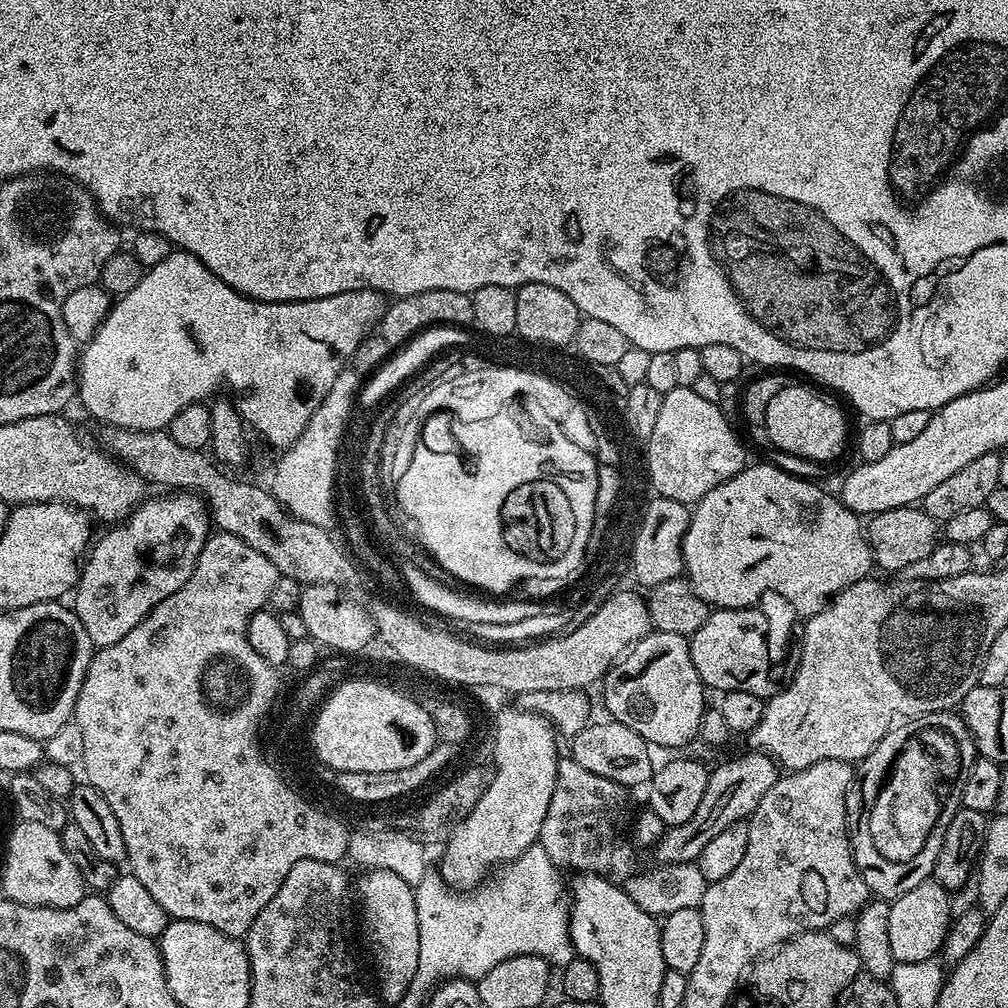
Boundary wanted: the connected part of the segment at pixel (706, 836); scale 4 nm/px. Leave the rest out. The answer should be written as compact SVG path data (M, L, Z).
M751 751L709 771L706 794L702 794L702 802L698 805L698 810L694 810L694 818L690 818L690 822L685 824L669 827L656 841L654 853L656 852L657 865L693 863L702 854L706 842L712 841L719 832L726 830L726 826L751 817L758 802L766 798L766 790L770 790L770 786L774 786L778 779L776 761L762 751Z

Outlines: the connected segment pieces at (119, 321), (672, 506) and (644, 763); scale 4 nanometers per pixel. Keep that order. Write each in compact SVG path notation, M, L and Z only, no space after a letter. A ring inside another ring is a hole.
M172 250L158 266L145 271L130 294L109 307L108 315L83 345L78 356L78 400L94 419L112 428L159 432L167 429L178 410L215 397L225 384L245 425L276 450L283 450L302 434L324 388L329 391L334 386L334 378L351 361L358 342L379 325L385 307L384 293L372 288L285 304L251 300L226 286L197 256Z
M656 496L644 508L644 517L640 520L640 529L632 540L632 572L640 584L645 584L645 589L657 588L662 582L681 579L684 572L684 551L682 542L688 529L688 523L692 517L689 505L682 502L674 502L665 496Z
M604 718L601 724L589 722L577 736L571 737L572 752L570 759L578 762L578 766L591 770L601 778L610 778L610 782L618 782L622 787L635 790L639 784L647 785L652 779L654 763L650 746L630 726L622 726L611 718Z

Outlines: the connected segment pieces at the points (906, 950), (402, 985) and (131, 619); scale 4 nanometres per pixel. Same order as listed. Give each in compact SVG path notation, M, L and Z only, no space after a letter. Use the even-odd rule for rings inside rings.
M931 878L918 882L914 890L906 890L890 903L890 954L898 964L926 962L941 951L948 927L954 919L949 889Z
M368 870L354 884L358 908L364 915L368 936L372 939L372 952L376 955L376 968L380 971L378 995L385 1005L394 1006L406 994L418 970L418 910L413 885L402 882L390 870Z
M187 490L160 495L164 496L137 504L127 520L109 527L83 561L74 589L74 611L97 649L126 638L158 602L186 586L186 578L194 574L198 554L208 541L210 513L201 497Z

